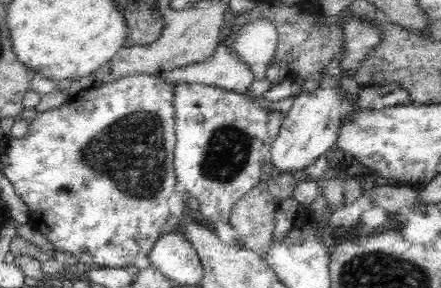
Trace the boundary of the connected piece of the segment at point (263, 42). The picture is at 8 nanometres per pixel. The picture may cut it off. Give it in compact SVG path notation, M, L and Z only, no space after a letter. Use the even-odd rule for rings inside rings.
M268 19L246 20L234 36L234 54L248 64L255 81L266 79L265 69L275 57L276 46L277 32Z

